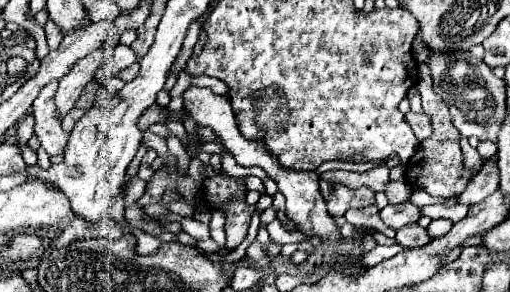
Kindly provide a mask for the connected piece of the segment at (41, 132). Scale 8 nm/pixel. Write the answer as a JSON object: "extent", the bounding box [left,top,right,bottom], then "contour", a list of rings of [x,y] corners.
{"extent":[33,81,69,155],"contour":[[[51,81],[33,103],[35,135],[41,147],[49,155],[61,155],[67,147],[69,137],[69,133],[61,129],[61,119],[55,113],[55,93],[57,93],[57,81]]]}

